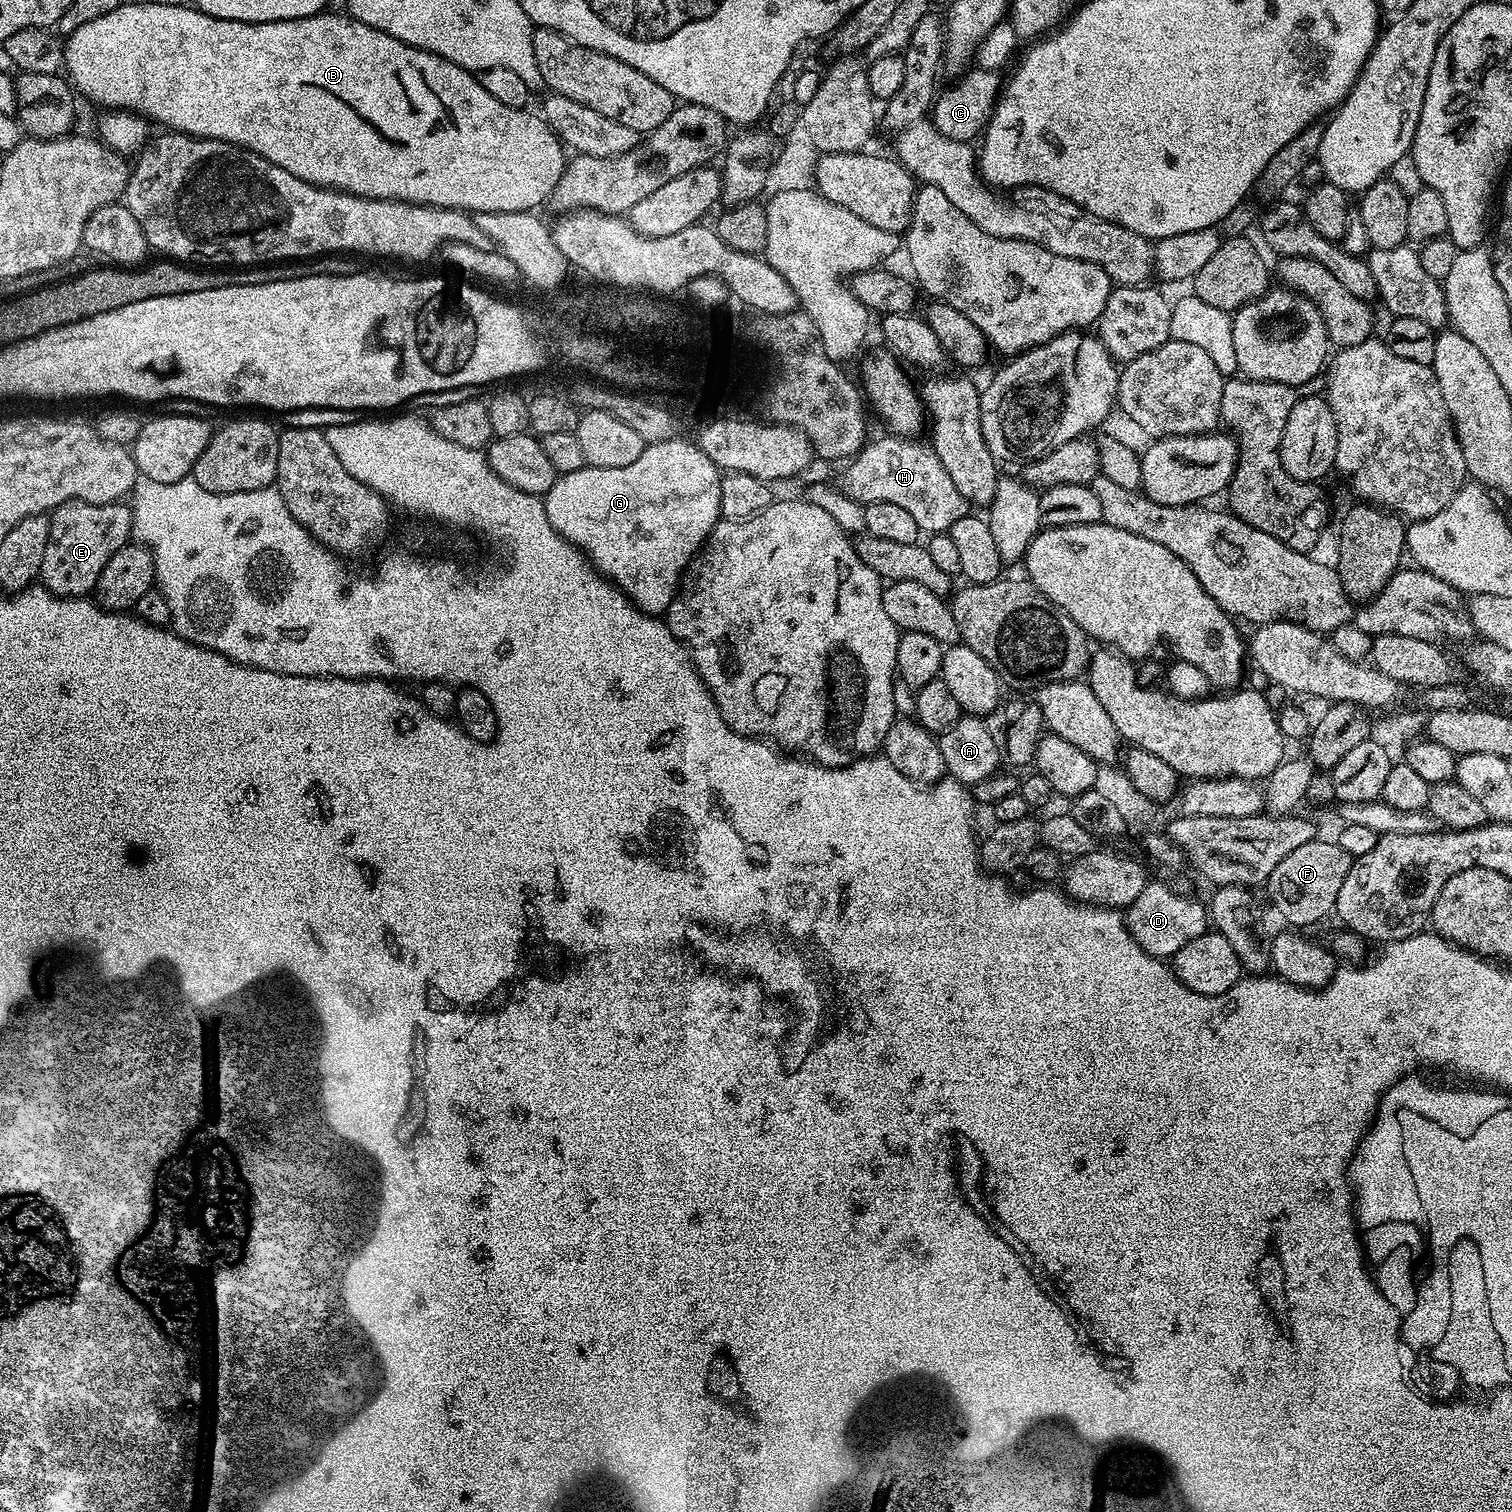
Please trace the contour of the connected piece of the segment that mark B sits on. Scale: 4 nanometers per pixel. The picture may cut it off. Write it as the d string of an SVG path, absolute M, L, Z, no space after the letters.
M122 2L117 8L110 10L110 14L102 14L102 18L94 18L94 22L86 22L86 26L78 26L78 30L67 33L66 43L64 44L64 68L70 77L71 83L74 85L75 91L80 96L82 94L86 99L93 100L96 104L101 104L101 109L133 112L144 117L145 120L153 125L161 124L159 127L164 130L183 132L185 136L201 136L207 140L221 140L227 144L236 144L240 148L248 148L254 154L274 162L274 166L282 166L282 170L290 170L290 174L294 174L311 184L316 184L319 188L335 188L338 192L348 192L352 196L365 196L375 200L401 200L411 204L426 204L430 208L459 208L460 211L469 214L474 212L530 212L539 209L539 204L543 200L545 203L551 197L553 190L558 186L558 178L562 178L564 173L564 165L566 163L564 152L566 153L566 148L565 145L561 144L559 138L554 135L552 128L544 121L543 115L536 113L535 116L527 107L515 108L514 106L506 106L505 103L498 102L498 99L494 98L485 87L479 84L477 77L473 73L467 72L462 66L450 62L438 54L410 46L406 42L402 42L398 38L394 38L366 22L358 22L347 14L339 16L338 13L332 11L325 10L317 16L307 16L297 20L275 20L265 24L251 24L250 22L214 18L210 14L200 11L195 6L187 8L187 3L184 2L178 6L162 6L158 2L152 2L152 4L128 4L128 2Z

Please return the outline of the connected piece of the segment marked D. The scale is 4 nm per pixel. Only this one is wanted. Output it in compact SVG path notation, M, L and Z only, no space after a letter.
M1150 882L1134 898L1134 902L1126 909L1126 923L1130 934L1138 948L1146 950L1146 954L1161 958L1170 958L1186 942L1194 942L1201 934L1209 931L1210 912L1192 896L1179 896L1168 884Z

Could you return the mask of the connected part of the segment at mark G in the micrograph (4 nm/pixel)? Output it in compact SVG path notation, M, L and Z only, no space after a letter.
M669 438L657 444L645 446L640 458L635 459L630 466L622 466L621 469L600 469L585 466L565 476L557 475L554 486L550 486L550 490L542 498L546 518L550 518L550 526L554 526L558 535L579 548L594 565L596 571L602 574L603 579L611 580L637 608L641 608L643 612L654 617L667 613L670 602L676 596L677 588L680 587L680 578L684 575L684 569L688 567L692 557L699 552L701 544L707 540L708 535L712 533L712 527L722 516L719 500L721 469L717 468L714 462L710 462L710 458L706 458L706 454L702 454L702 450L691 439L680 439Z

